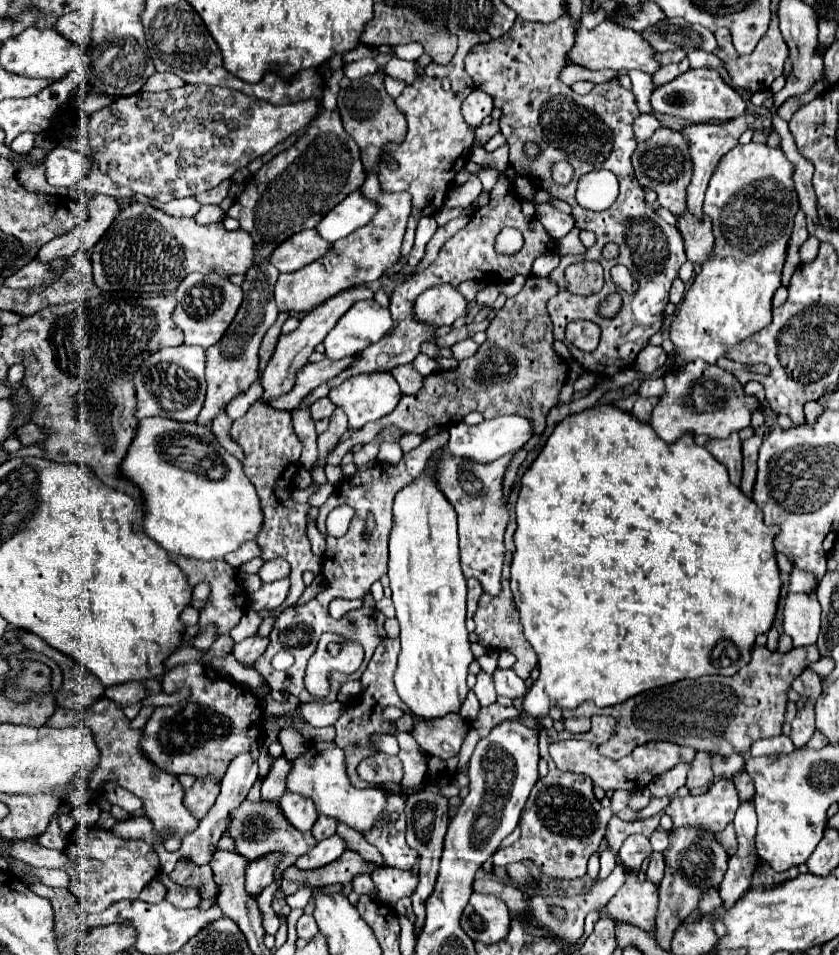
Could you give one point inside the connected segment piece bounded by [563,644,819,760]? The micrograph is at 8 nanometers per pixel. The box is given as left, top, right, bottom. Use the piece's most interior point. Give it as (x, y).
(724, 715)

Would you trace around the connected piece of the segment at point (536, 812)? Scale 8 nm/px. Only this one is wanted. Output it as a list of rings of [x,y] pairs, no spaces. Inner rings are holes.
[[[543,730],[543,734],[539,736],[541,758],[545,758],[549,764],[549,774],[543,778],[545,786],[535,786],[531,790],[531,796],[519,820],[521,838],[515,844],[497,850],[493,854],[493,864],[509,866],[513,862],[533,860],[545,876],[563,880],[563,878],[579,878],[587,872],[587,860],[599,848],[605,836],[607,822],[611,820],[613,814],[609,808],[603,808],[595,798],[591,778],[587,778],[585,774],[575,772],[563,774],[563,770],[557,770],[555,762],[549,756],[549,744],[553,744],[555,740],[557,740],[555,730]]]

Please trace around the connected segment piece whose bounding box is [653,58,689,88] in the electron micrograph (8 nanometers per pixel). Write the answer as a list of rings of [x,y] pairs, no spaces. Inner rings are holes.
[[[685,58],[683,62],[679,62],[679,64],[663,66],[663,68],[659,70],[659,74],[653,74],[653,88],[659,88],[659,86],[675,80],[677,76],[681,76],[681,74],[687,72],[687,70],[689,70],[689,60],[687,60],[687,58]]]

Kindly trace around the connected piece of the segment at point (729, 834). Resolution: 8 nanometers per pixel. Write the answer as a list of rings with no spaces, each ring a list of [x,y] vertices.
[[[729,824],[723,832],[719,832],[719,838],[727,846],[727,852],[733,854],[735,852],[735,832],[733,832],[733,824]]]

